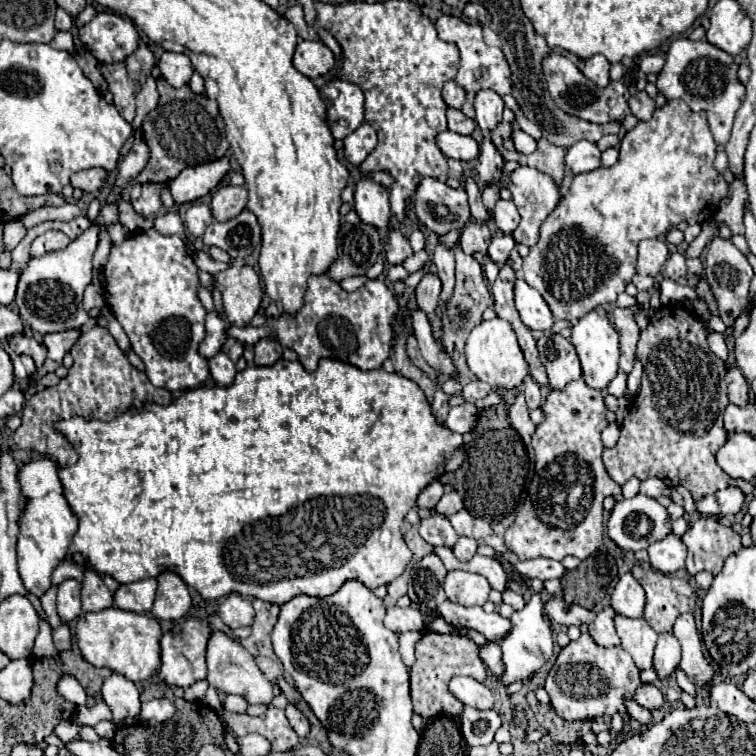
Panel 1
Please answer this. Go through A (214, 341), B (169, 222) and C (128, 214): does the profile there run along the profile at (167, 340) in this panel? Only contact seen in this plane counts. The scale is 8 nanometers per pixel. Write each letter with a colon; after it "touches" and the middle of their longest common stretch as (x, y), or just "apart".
A: touches (202, 339)
B: touches (169, 235)
C: touches (142, 231)

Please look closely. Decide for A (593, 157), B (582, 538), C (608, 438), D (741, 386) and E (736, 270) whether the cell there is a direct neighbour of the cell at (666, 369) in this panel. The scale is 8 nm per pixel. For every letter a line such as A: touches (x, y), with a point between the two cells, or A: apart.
A: apart
B: touches (607, 470)
C: touches (617, 440)
D: touches (726, 384)
E: apart

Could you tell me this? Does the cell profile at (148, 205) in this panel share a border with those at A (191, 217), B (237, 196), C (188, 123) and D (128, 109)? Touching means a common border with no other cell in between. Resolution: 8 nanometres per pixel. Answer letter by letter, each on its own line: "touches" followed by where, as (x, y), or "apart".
A: apart
B: apart
C: touches (155, 182)
D: apart

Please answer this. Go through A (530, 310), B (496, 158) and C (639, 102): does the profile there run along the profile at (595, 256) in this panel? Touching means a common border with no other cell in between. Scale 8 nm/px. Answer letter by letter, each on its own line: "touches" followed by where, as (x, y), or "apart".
A: touches (539, 293)
B: apart
C: touches (650, 117)

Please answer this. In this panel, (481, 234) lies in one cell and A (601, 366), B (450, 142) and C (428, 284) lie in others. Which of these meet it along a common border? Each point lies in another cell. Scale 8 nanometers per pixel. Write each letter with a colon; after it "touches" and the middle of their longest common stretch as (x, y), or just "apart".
A: apart
B: apart
C: apart

